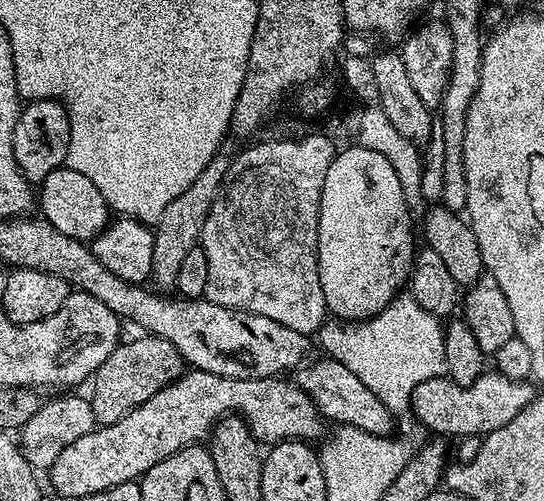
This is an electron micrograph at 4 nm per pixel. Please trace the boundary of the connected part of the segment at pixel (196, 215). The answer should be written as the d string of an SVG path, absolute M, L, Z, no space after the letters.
M218 154L206 166L206 170L202 170L202 174L198 174L198 178L194 178L194 182L190 182L187 190L182 190L182 194L178 194L178 198L174 198L174 202L170 202L170 206L166 206L166 210L162 210L162 218L158 218L158 222L154 225L152 237L154 238L154 262L152 263L153 281L157 280L161 284L161 289L171 289L178 278L178 266L186 258L186 254L190 254L190 250L197 248L200 242L200 235L206 226L206 218L212 209L212 203L220 196L220 189L224 187L224 181L228 178L229 157L224 154Z

